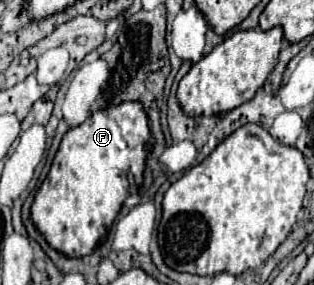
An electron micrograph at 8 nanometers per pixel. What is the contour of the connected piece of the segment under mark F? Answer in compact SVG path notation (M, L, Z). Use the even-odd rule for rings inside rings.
M139 101L99 109L81 125L71 127L31 205L31 219L47 243L67 257L91 255L125 199L139 193L153 143L149 117Z

